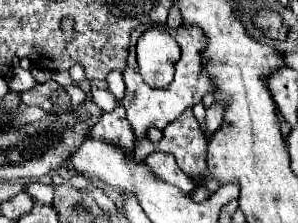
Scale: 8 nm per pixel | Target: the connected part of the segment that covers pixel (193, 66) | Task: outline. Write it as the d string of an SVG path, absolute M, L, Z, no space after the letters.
M179 27L179 29L173 29L173 31L179 31L181 59L175 63L175 79L171 83L171 89L151 89L149 85L145 85L145 81L143 81L143 77L139 73L139 67L137 67L135 47L131 45L131 55L127 59L127 71L123 73L125 83L127 83L127 91L125 91L125 97L123 97L121 103L127 109L127 119L131 123L131 129L133 129L133 135L135 135L137 141L147 139L147 131L151 127L165 129L185 109L191 109L195 103L199 103L205 93L215 93L211 79L207 79L207 73L201 67L201 51L207 45L207 37L203 35L203 31L199 31L197 27L189 27L189 29Z

